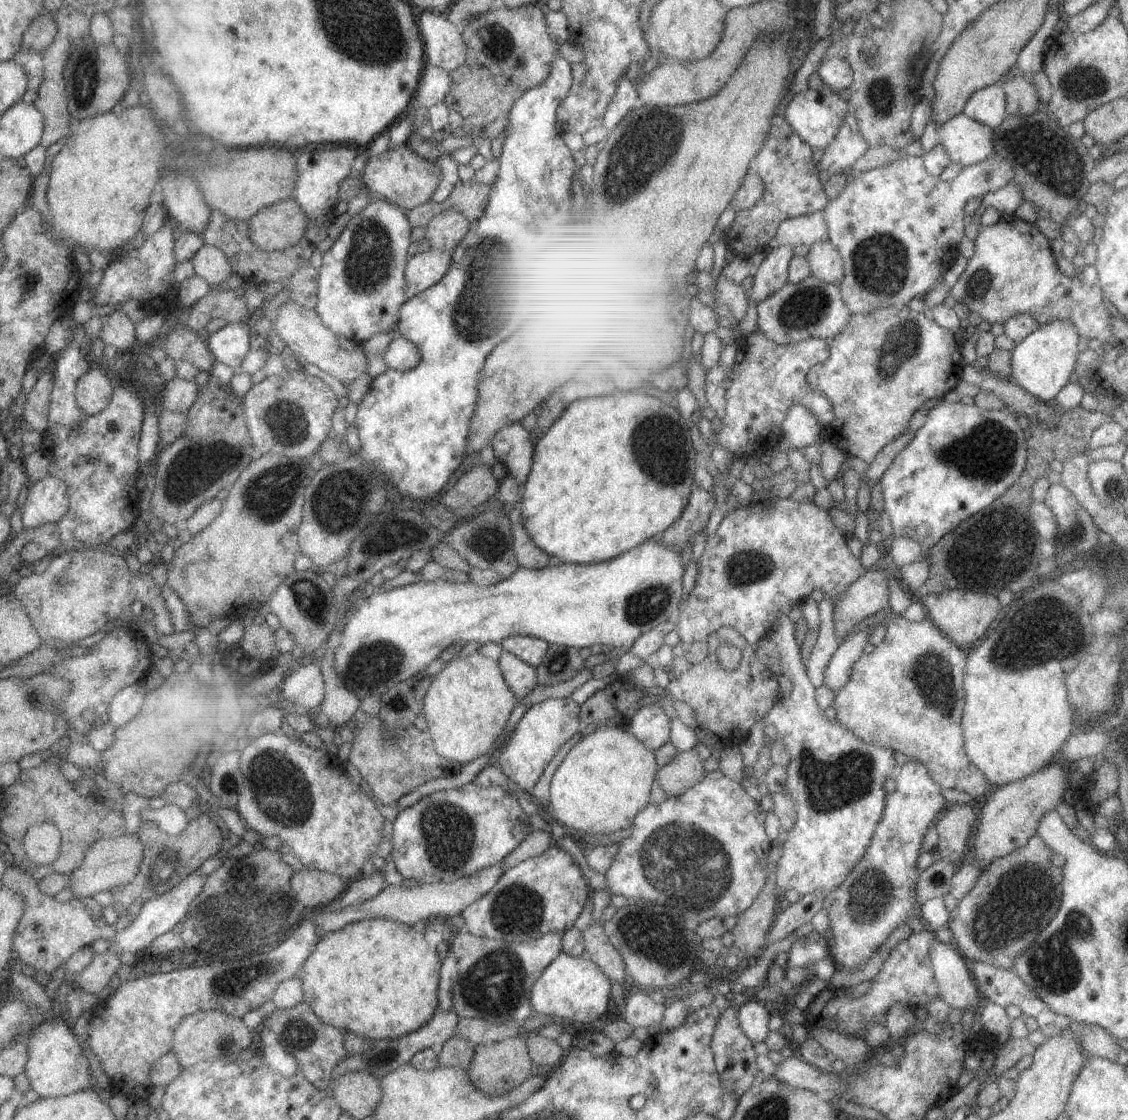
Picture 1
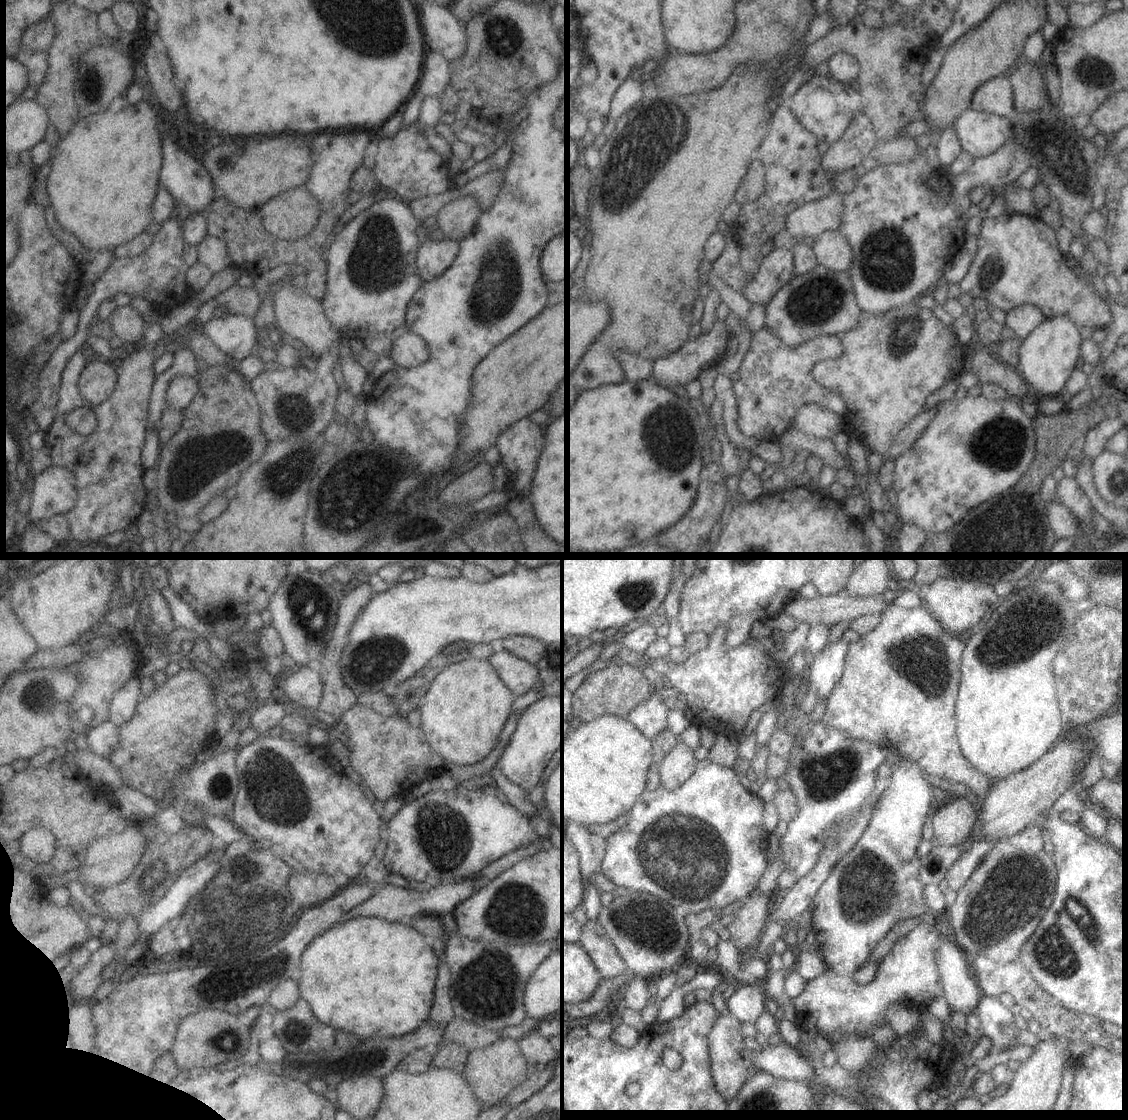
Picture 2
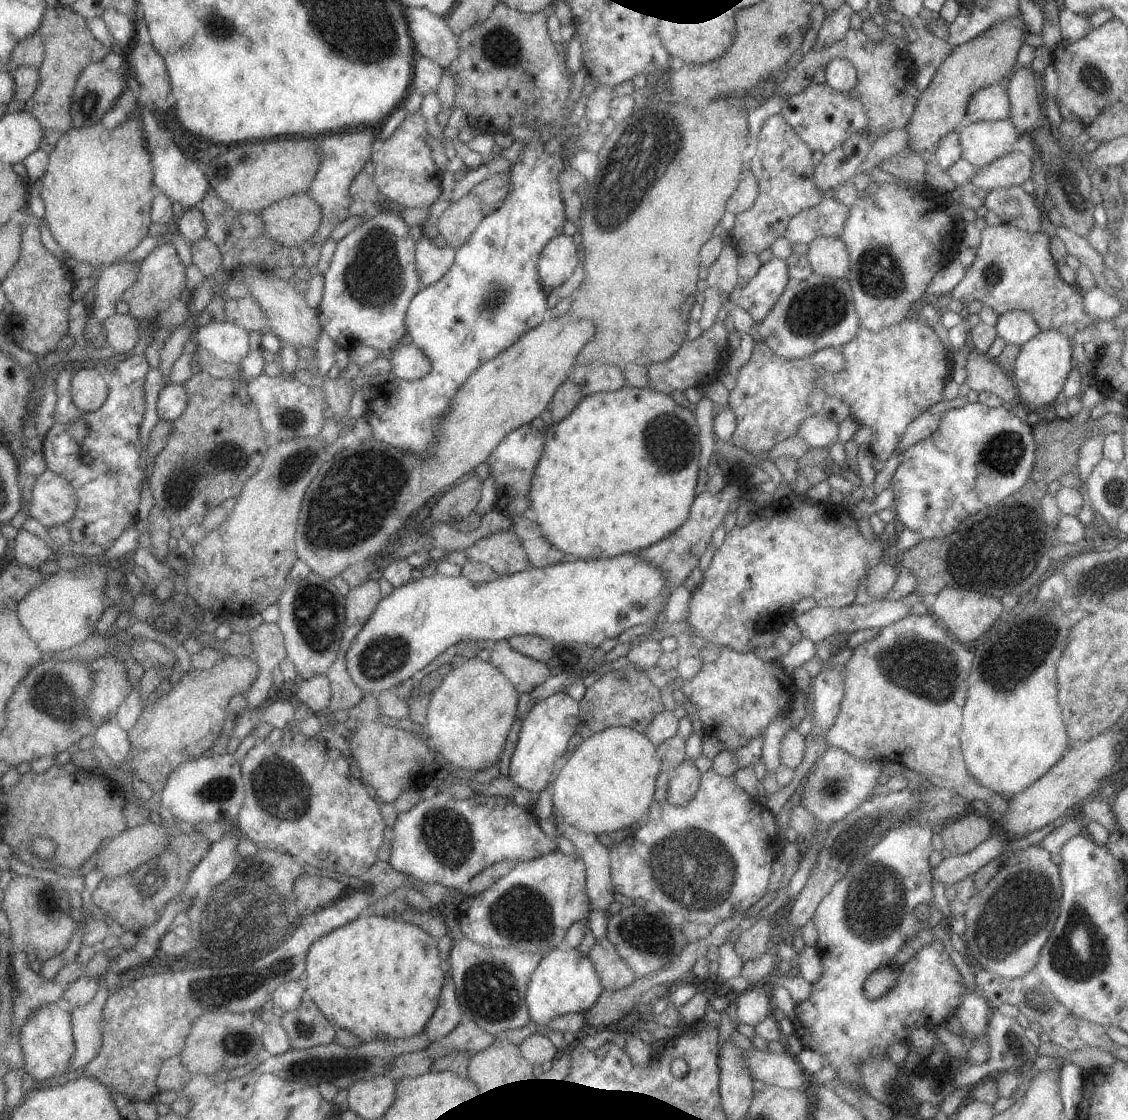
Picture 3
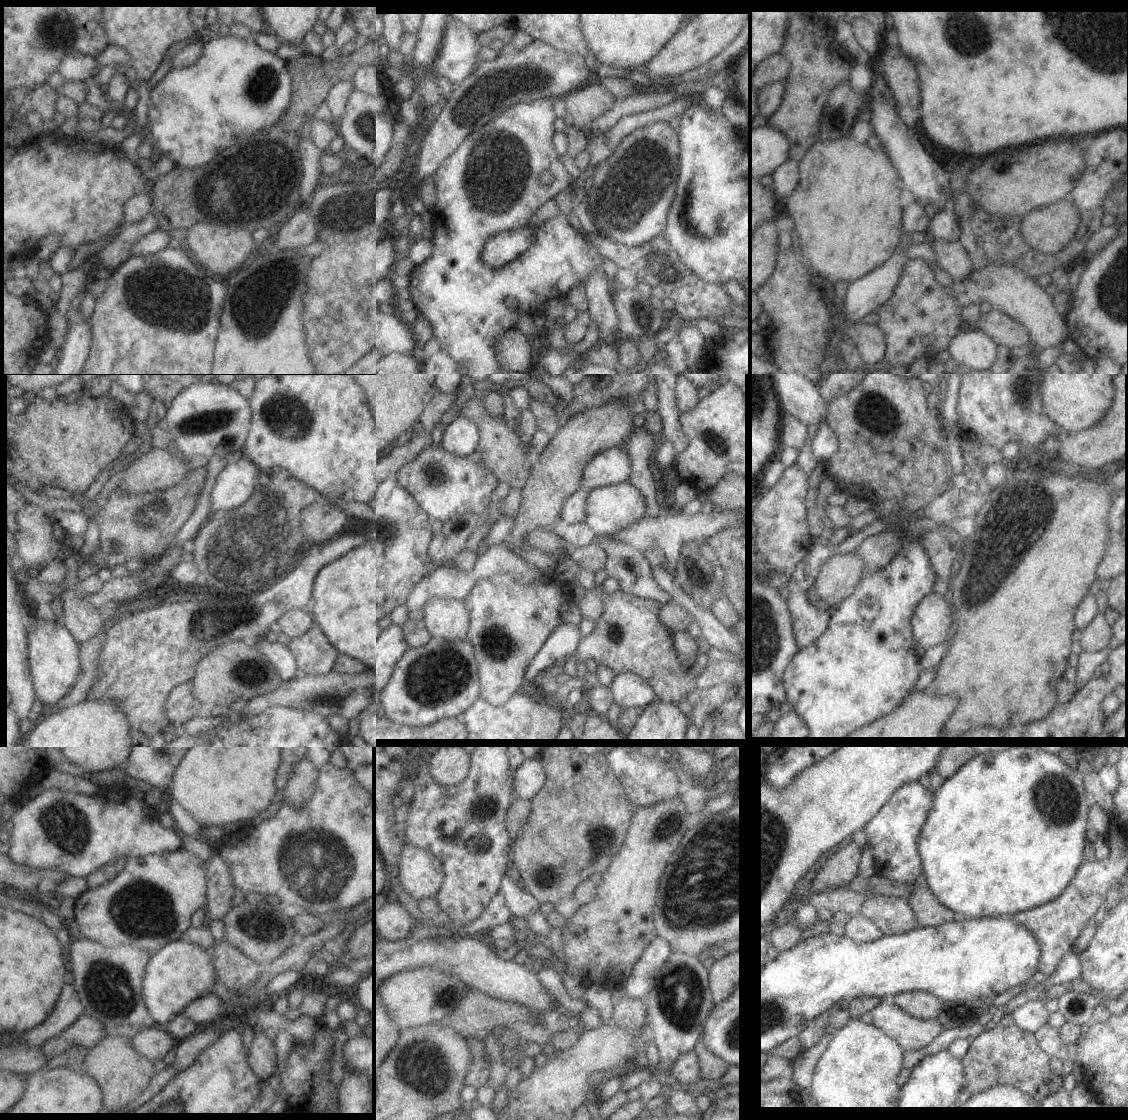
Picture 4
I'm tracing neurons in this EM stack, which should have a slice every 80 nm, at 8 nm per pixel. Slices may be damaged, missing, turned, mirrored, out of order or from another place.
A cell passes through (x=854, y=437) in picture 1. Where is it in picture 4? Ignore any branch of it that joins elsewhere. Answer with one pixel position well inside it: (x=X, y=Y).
(x=144, y=13)

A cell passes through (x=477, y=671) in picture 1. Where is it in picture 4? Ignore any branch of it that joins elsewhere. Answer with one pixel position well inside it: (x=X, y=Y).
(x=854, y=1084)

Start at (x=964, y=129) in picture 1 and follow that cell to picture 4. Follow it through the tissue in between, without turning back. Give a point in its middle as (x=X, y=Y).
(x=608, y=510)

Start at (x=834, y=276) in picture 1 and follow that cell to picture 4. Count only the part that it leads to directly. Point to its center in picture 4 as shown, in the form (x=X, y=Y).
(x=445, y=619)

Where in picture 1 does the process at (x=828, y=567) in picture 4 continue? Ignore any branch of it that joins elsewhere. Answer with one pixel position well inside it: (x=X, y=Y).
(x=444, y=234)

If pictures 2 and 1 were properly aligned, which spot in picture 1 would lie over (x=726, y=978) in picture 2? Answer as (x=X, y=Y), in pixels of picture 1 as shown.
(x=732, y=989)

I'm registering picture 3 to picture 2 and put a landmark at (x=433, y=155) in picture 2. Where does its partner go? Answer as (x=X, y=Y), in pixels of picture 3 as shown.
(x=428, y=163)

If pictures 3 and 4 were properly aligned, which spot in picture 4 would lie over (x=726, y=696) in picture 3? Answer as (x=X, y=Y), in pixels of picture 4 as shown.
(x=1110, y=1056)

